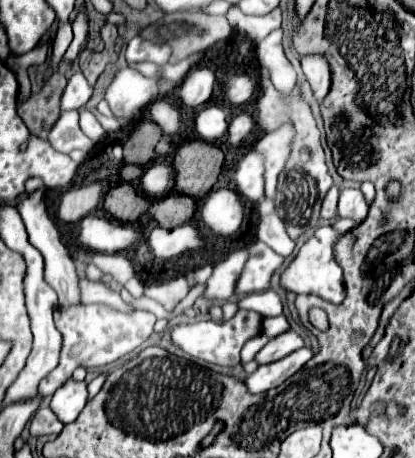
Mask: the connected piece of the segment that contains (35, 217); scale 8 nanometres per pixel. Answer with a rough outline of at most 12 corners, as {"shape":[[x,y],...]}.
{"shape":[[43,189],[19,199],[29,243],[59,305],[79,305],[77,271],[49,219]]}

